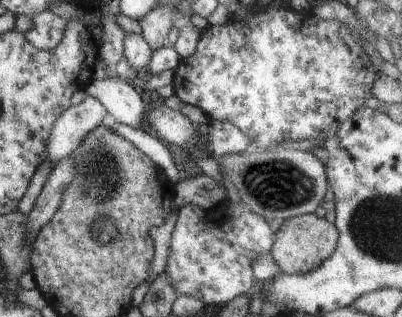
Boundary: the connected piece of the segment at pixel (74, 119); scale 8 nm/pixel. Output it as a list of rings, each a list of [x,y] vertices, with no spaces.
[[[86,96],[78,105],[64,109],[48,133],[42,163],[48,161],[54,169],[62,157],[68,157],[80,144],[86,133],[101,124],[105,114],[104,107],[93,96]]]

